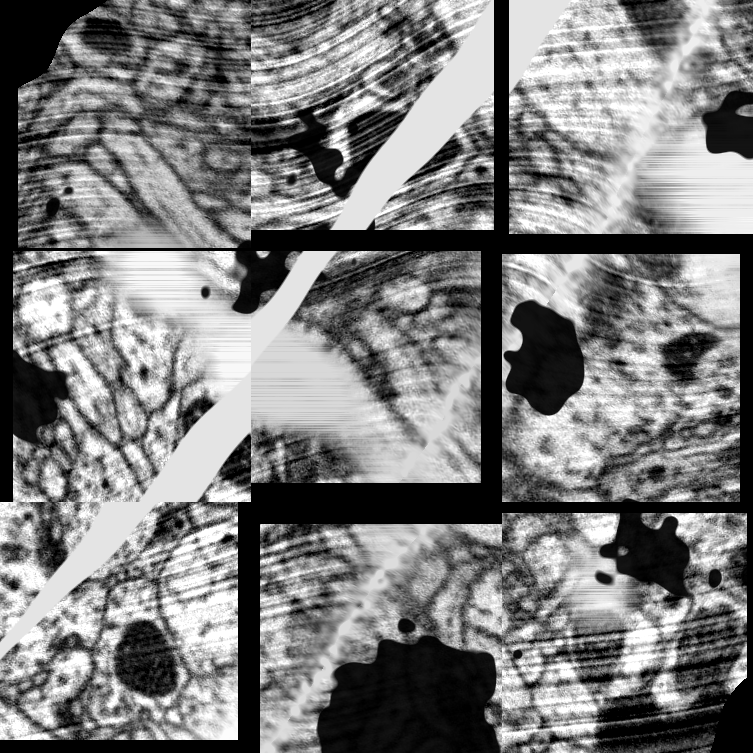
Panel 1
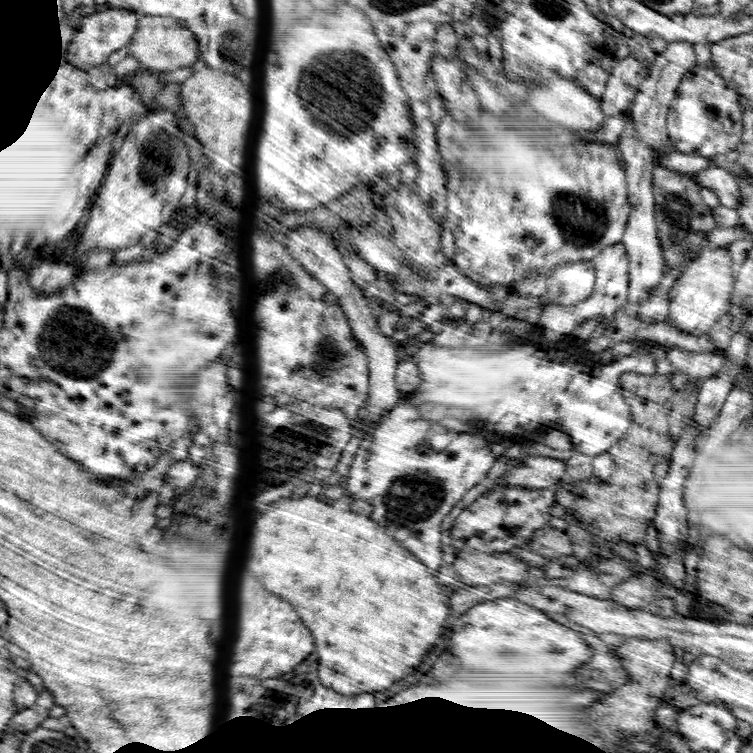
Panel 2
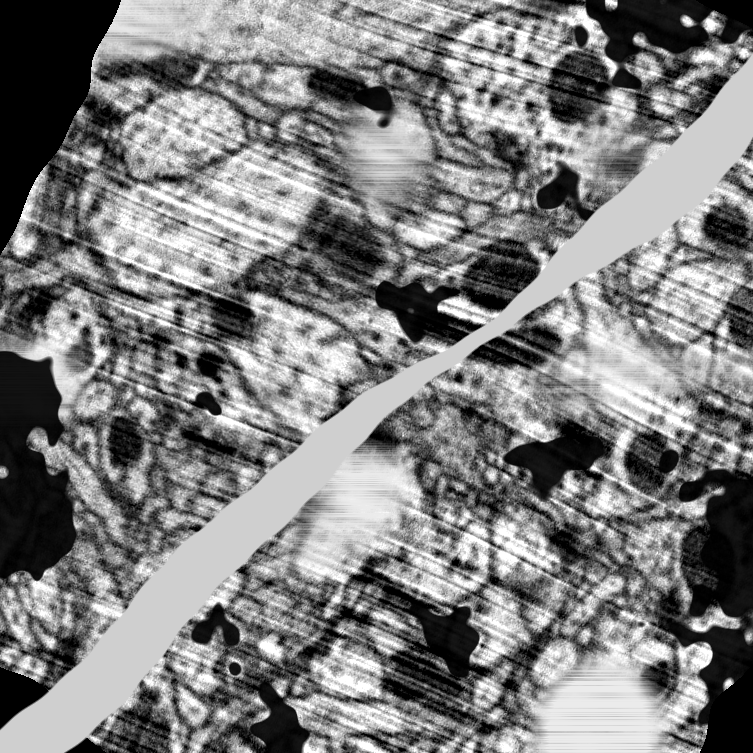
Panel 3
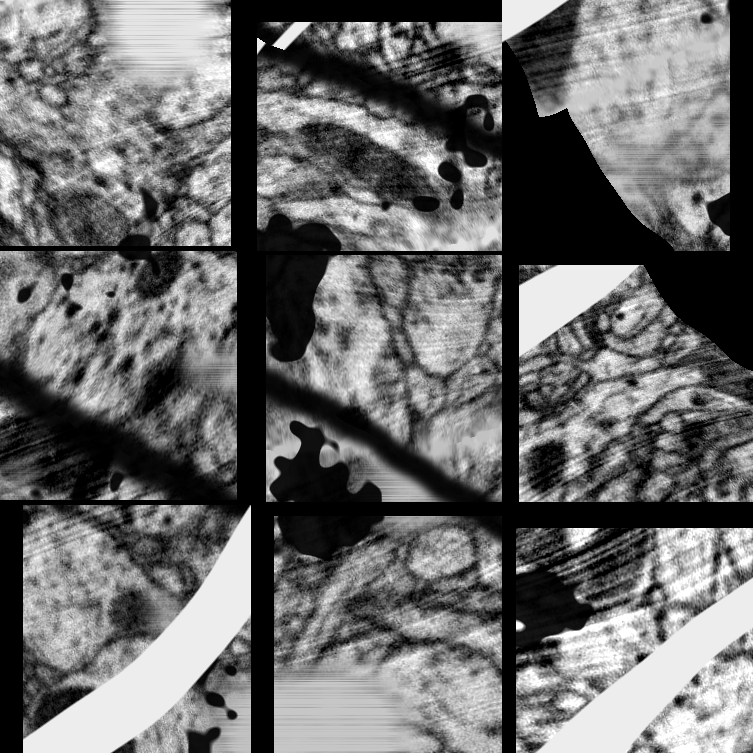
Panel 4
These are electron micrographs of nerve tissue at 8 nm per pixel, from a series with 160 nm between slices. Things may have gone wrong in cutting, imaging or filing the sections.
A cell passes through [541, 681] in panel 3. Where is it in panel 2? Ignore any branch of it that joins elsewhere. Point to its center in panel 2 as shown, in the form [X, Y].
[566, 103]

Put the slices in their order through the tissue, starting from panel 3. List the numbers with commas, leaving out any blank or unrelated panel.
3, 2, 4, 1

